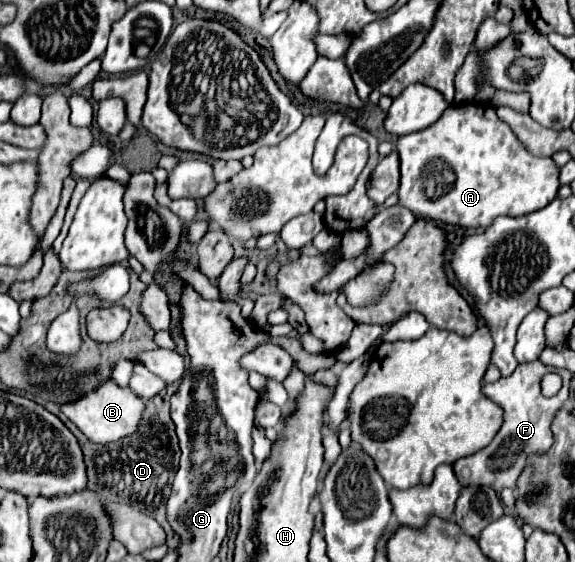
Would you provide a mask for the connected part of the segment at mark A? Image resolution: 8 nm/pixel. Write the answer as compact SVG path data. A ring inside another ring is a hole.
M463 102L449 106L443 116L425 130L397 140L401 162L399 202L417 216L455 224L461 228L487 228L495 216L523 216L547 206L559 190L559 168L551 158L535 158L523 150L509 126L501 122L495 108L485 102Z

